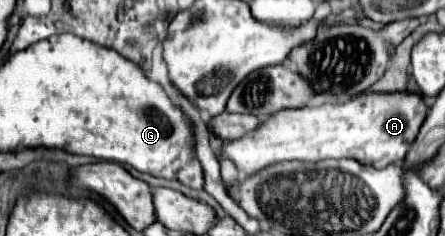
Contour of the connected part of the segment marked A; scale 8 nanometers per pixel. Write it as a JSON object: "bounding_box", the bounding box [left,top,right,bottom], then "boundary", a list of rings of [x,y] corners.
{"bounding_box":[211,92,427,176],"boundary":[[[367,92],[343,104],[281,110],[263,118],[261,126],[261,118],[251,114],[223,112],[213,118],[211,132],[221,140],[231,140],[223,144],[223,154],[227,154],[235,162],[237,170],[245,176],[285,160],[317,162],[325,158],[353,158],[361,164],[385,168],[387,164],[407,156],[413,140],[417,138],[419,126],[427,116],[427,110],[425,98],[417,92]]]}

